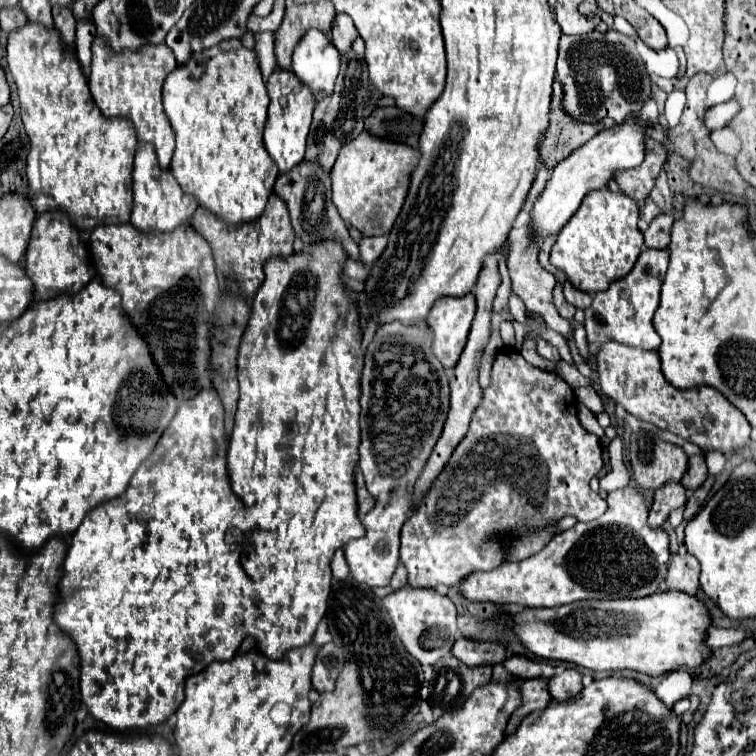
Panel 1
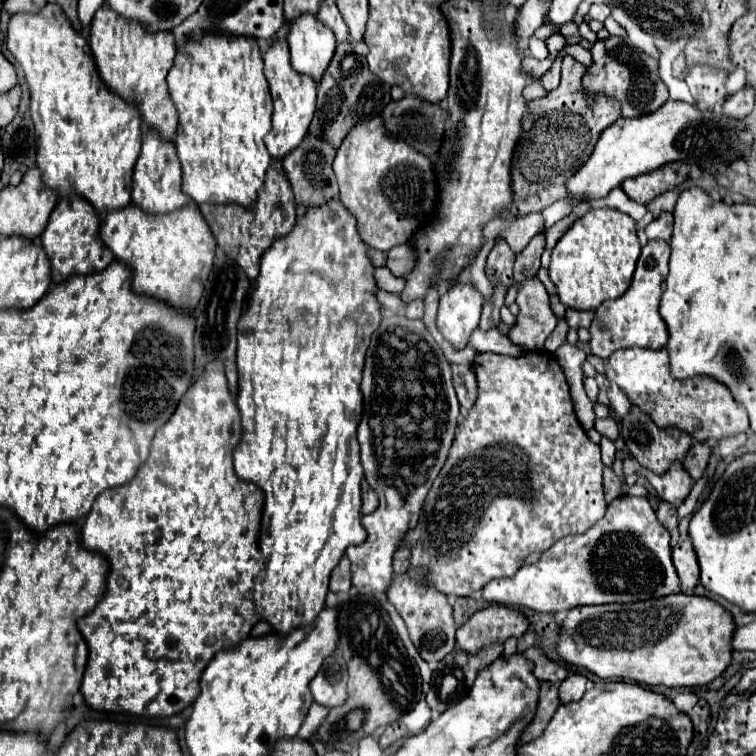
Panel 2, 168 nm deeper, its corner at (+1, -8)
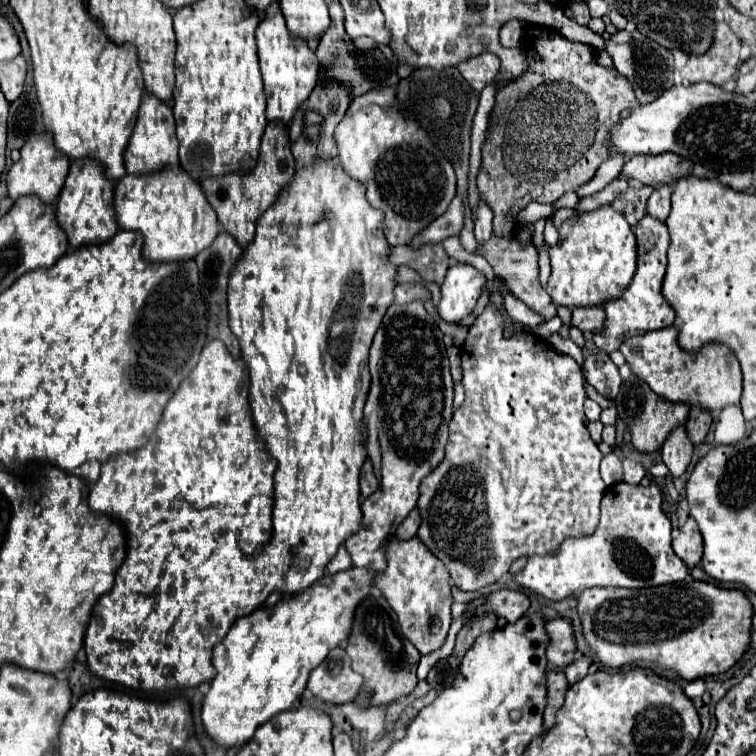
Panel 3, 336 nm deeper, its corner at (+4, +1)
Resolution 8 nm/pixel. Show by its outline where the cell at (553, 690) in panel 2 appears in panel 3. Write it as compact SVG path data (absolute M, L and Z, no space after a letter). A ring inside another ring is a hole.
M548 669L548 697L546 697L546 709L544 709L544 729L550 729L554 725L554 715L564 703L564 693L568 689L568 681L560 669Z

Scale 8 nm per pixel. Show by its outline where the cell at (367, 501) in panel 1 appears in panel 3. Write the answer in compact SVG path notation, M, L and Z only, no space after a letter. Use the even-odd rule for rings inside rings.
M366 461L364 467L362 467L362 477L360 477L360 493L362 493L362 499L370 497L370 493L376 491L376 489L378 489L378 481L374 477L374 471L372 471L370 461Z

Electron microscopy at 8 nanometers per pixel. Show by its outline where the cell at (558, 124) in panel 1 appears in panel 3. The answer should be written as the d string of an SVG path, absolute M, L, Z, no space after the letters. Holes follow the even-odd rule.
M530 27L524 35L522 49L528 55L528 73L502 87L490 115L490 129L482 149L482 169L478 175L478 191L482 201L494 213L494 235L512 237L516 215L532 201L554 203L568 191L576 191L588 183L600 163L610 155L608 133L620 119L620 111L634 109L636 97L632 85L614 69L594 61L590 45L572 43L564 35L546 27Z

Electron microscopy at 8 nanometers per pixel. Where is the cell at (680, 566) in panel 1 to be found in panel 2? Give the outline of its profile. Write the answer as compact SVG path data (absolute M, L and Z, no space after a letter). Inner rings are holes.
M691 538L673 548L673 564L681 578L681 592L691 592L699 582L699 562Z

